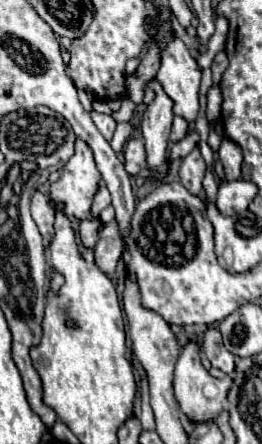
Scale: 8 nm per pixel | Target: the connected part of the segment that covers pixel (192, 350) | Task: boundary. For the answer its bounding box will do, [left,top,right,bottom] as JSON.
[175,343,231,423]

